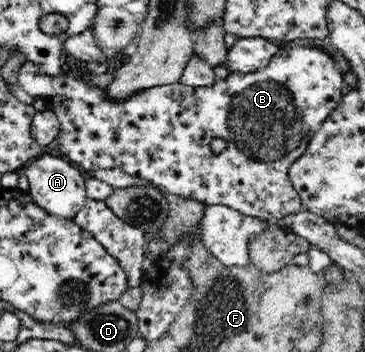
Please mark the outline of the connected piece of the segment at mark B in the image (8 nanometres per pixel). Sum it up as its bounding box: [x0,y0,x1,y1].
[18,47,344,221]

